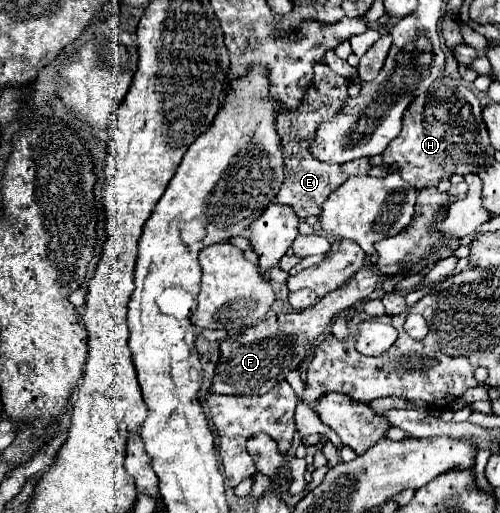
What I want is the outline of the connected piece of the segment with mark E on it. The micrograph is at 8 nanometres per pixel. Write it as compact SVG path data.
M322 62L314 70L314 84L308 88L302 104L298 106L296 112L280 112L276 116L276 132L280 136L280 146L282 146L282 156L284 156L284 184L276 194L276 202L290 206L298 218L308 218L308 216L318 216L322 210L322 202L332 194L340 184L344 184L350 176L366 176L370 172L368 160L354 160L350 164L322 164L318 160L312 160L308 154L310 140L314 140L314 132L322 120L328 120L342 108L344 100L348 98L348 86L350 82L342 76L336 76L330 72L330 68Z

